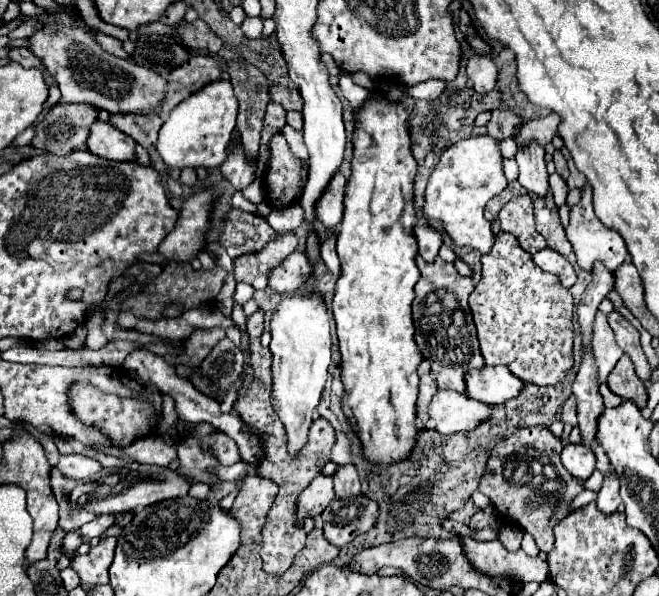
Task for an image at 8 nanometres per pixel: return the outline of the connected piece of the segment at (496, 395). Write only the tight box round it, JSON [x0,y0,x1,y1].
[465,366,525,404]

